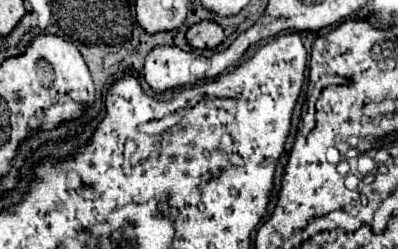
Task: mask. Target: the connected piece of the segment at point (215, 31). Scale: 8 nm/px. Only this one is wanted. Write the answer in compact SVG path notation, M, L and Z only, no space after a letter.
M206 20L206 22L198 22L198 24L190 26L186 32L186 40L192 48L214 50L224 40L224 32L218 24Z

